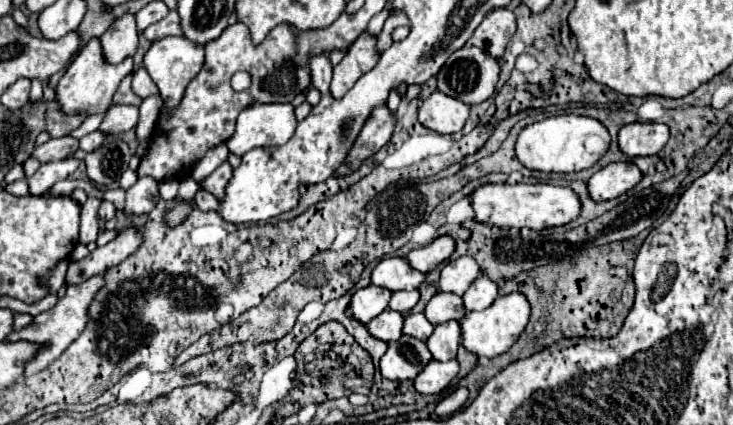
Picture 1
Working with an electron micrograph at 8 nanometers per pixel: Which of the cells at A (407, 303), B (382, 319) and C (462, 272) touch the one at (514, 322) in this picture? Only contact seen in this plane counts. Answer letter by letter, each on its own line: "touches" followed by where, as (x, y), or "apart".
A: apart
B: apart
C: apart

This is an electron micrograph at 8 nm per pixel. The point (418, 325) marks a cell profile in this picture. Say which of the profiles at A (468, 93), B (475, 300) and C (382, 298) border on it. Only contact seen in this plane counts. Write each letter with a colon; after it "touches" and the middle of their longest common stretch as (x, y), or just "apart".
A: apart
B: apart
C: apart

